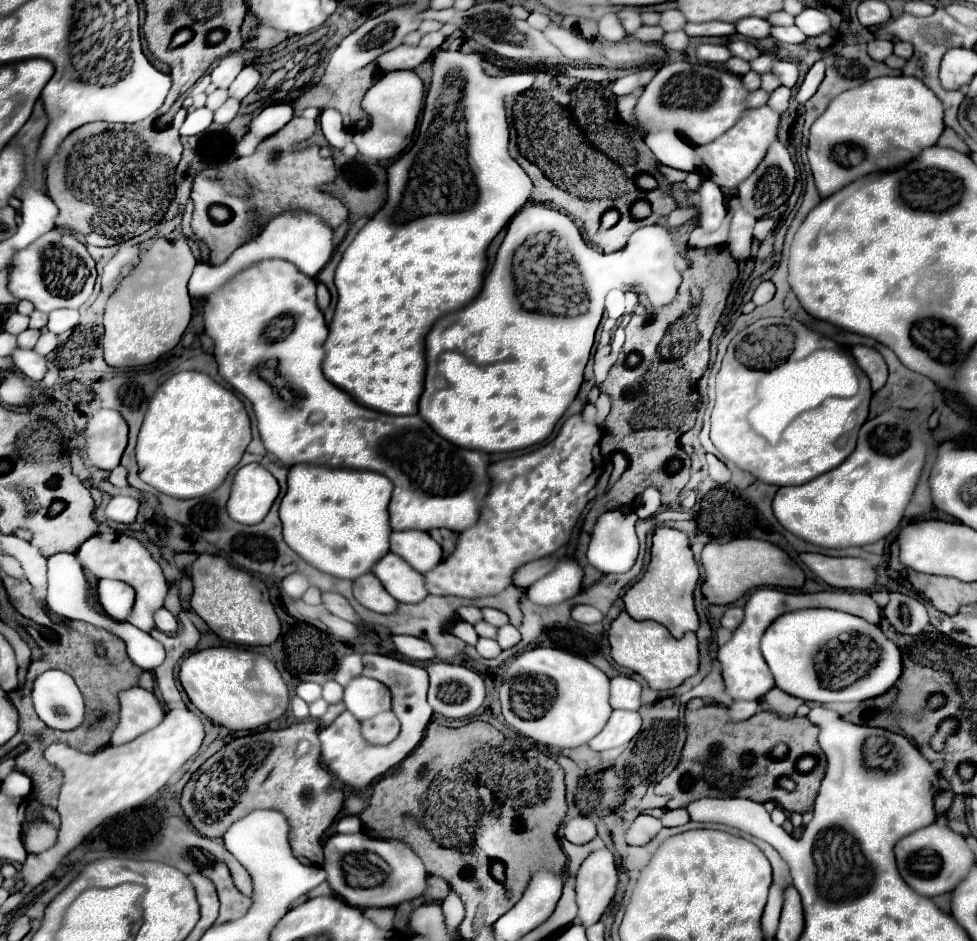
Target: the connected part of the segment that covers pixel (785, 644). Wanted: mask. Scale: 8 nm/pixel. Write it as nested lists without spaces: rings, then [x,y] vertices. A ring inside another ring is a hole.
[[[800,609],[780,615],[762,637],[762,655],[774,673],[776,687],[804,701],[866,701],[884,695],[902,675],[902,655],[878,625],[834,609]]]

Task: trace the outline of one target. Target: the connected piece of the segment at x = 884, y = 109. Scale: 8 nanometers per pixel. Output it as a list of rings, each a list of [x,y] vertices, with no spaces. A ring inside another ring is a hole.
[[[876,77],[868,83],[862,83],[860,87],[848,89],[834,97],[828,105],[828,109],[812,123],[810,127],[810,143],[808,143],[808,161],[814,173],[814,181],[818,187],[818,193],[822,199],[828,195],[834,195],[840,191],[840,187],[876,171],[876,161],[880,155],[884,155],[890,149],[906,149],[914,155],[918,155],[922,149],[934,145],[944,129],[942,121],[942,103],[932,91],[916,77]],[[822,161],[828,161],[832,165],[832,171],[826,171],[822,167]]]

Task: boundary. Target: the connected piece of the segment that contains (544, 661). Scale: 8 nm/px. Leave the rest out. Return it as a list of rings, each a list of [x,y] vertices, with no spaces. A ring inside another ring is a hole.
[[[536,647],[514,657],[500,687],[506,725],[536,743],[556,749],[580,747],[596,737],[612,713],[608,697],[610,679],[604,671],[584,657],[550,647]]]

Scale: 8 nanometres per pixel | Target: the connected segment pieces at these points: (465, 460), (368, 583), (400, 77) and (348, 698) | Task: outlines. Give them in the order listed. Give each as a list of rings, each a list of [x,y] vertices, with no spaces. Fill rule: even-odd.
[[[266,259],[260,261],[244,271],[240,271],[228,285],[224,285],[222,289],[214,291],[208,299],[206,299],[206,307],[204,307],[204,327],[206,327],[206,335],[212,337],[214,341],[214,357],[218,361],[218,371],[220,375],[238,391],[242,393],[246,399],[252,401],[254,405],[254,413],[258,419],[258,431],[262,437],[262,443],[266,447],[266,451],[270,451],[272,455],[276,455],[284,465],[296,465],[296,463],[314,463],[314,465],[328,465],[328,467],[348,467],[348,469],[368,469],[368,471],[376,471],[386,475],[392,483],[394,483],[394,493],[392,493],[392,501],[390,501],[390,525],[394,531],[408,531],[408,529],[420,529],[420,531],[432,531],[432,529],[450,529],[450,531],[466,531],[468,527],[476,525],[476,519],[480,517],[480,507],[484,503],[484,495],[488,495],[488,487],[490,487],[490,479],[488,479],[488,453],[482,451],[470,451],[470,449],[462,449],[456,447],[452,443],[448,443],[446,439],[442,439],[440,435],[436,435],[436,431],[432,431],[432,427],[428,427],[428,423],[424,423],[424,419],[420,419],[420,415],[410,415],[410,417],[394,417],[394,415],[384,415],[380,411],[372,411],[368,407],[358,405],[346,391],[340,391],[336,385],[328,383],[328,379],[324,379],[322,373],[322,359],[324,359],[324,339],[328,337],[328,327],[324,323],[324,315],[316,305],[316,279],[300,273],[292,263],[286,263],[282,259]],[[272,333],[288,333],[282,341],[274,341],[272,343]]]
[[[366,573],[354,581],[354,597],[360,605],[376,613],[394,613],[398,609],[398,601],[384,591],[382,583],[372,573]]]
[[[392,71],[386,73],[380,81],[376,81],[362,99],[362,109],[370,115],[370,125],[354,137],[358,153],[374,161],[398,157],[412,141],[422,109],[422,97],[424,87],[414,71]]]
[[[356,677],[344,687],[346,709],[358,721],[376,717],[382,711],[392,711],[392,695],[384,683],[368,677]]]

